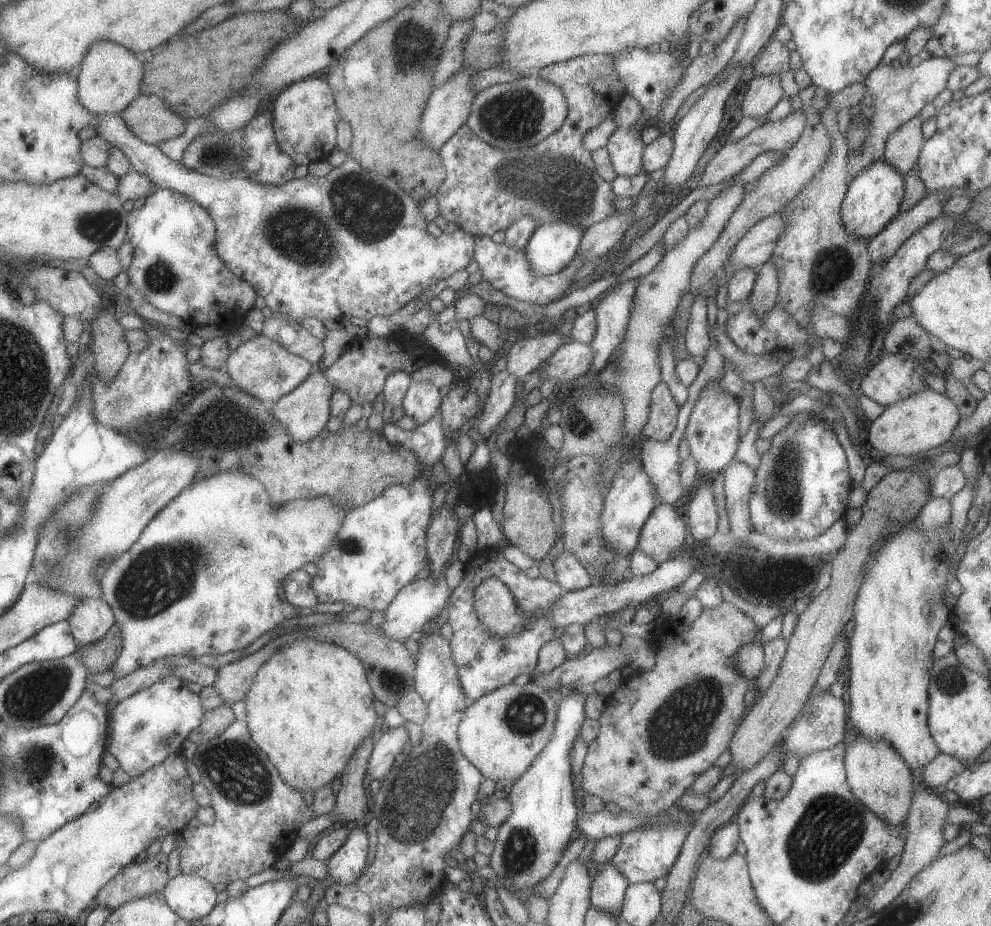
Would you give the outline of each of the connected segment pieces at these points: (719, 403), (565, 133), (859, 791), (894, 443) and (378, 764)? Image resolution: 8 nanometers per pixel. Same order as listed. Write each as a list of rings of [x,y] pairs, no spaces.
[[[718,381],[707,383],[700,390],[698,399],[690,412],[684,435],[689,444],[690,457],[695,461],[696,469],[702,476],[713,476],[725,468],[735,454],[739,444],[739,409],[733,401],[734,396],[722,393],[718,389]]]
[[[581,55],[537,70],[537,76],[562,90],[567,116],[557,131],[533,146],[509,152],[502,151],[481,141],[467,125],[461,125],[438,150],[446,174],[444,182],[435,194],[441,218],[446,222],[453,222],[457,229],[472,237],[490,238],[498,230],[507,230],[519,217],[532,218],[535,229],[543,223],[565,221],[586,232],[592,224],[614,215],[617,212],[613,207],[616,194],[611,183],[603,180],[596,172],[591,153],[582,143],[584,134],[599,126],[599,123],[613,112],[622,95],[627,93],[616,75],[613,63],[613,55]]]
[[[851,732],[845,740],[844,771],[853,796],[888,827],[904,826],[915,790],[915,778],[905,761],[886,742],[869,741]]]
[[[926,387],[925,390],[885,407],[869,424],[867,440],[872,448],[884,455],[906,456],[913,462],[915,457],[946,442],[960,418],[955,404],[948,397]]]
[[[403,725],[398,727],[384,728],[384,732],[377,742],[374,742],[373,748],[368,758],[368,763],[366,764],[366,772],[369,774],[369,779],[366,780],[366,783],[370,780],[377,779],[381,780],[382,776],[391,768],[395,756],[401,753],[403,746],[409,742],[409,734]]]

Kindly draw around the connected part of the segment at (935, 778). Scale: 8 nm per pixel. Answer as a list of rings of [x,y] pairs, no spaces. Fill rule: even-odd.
[[[939,753],[929,764],[921,770],[921,786],[929,791],[935,786],[944,785],[952,776],[960,773],[967,765],[952,756]]]

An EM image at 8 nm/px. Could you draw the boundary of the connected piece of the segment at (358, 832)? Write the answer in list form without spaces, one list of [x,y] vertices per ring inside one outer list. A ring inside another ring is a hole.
[[[352,824],[347,840],[325,861],[328,874],[341,885],[353,884],[364,870],[367,858],[367,824]]]

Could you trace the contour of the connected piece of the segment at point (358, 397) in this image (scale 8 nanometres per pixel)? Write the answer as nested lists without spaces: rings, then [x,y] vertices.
[[[403,331],[387,337],[369,334],[367,338],[365,336],[363,338],[356,336],[350,339],[345,352],[324,372],[329,386],[334,391],[344,392],[350,398],[352,404],[362,406],[375,400],[375,396],[382,392],[384,378],[387,378],[392,372],[403,371],[410,376],[412,372],[423,368],[431,362],[437,362],[443,366],[446,365],[442,356],[433,350],[425,339],[420,339],[419,342],[421,344],[419,344],[417,341],[413,341],[414,338],[408,334]]]

